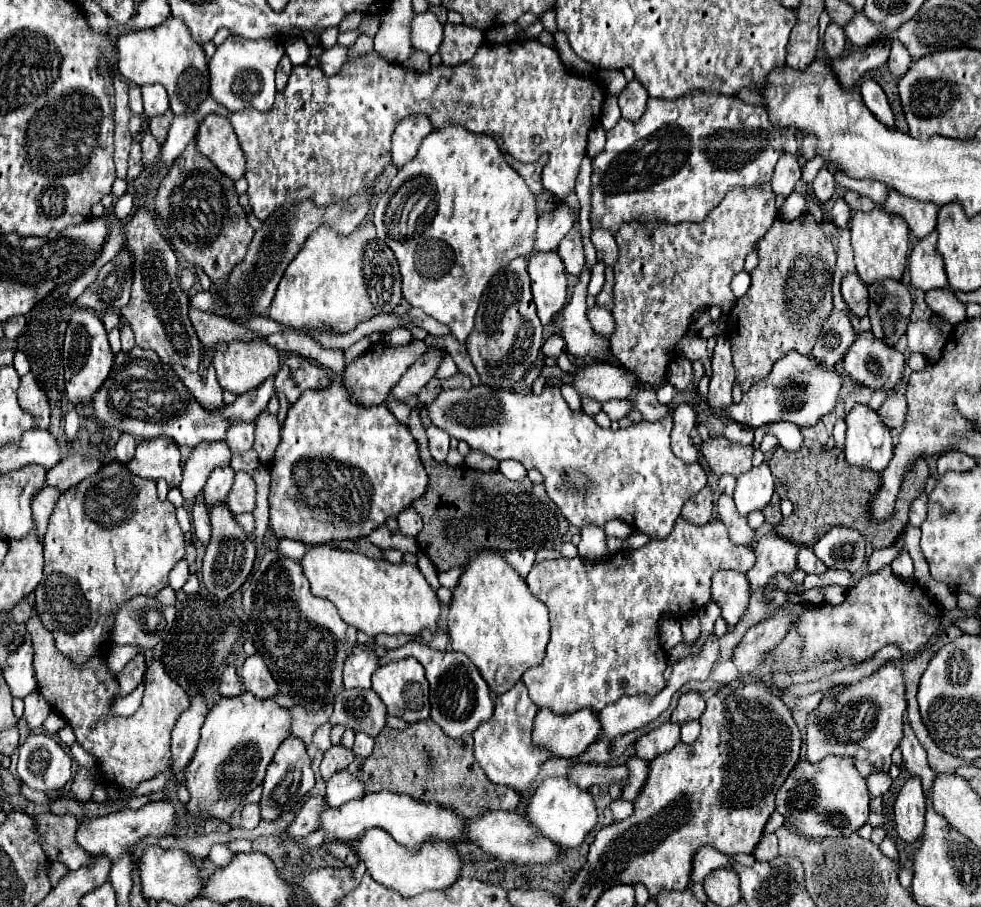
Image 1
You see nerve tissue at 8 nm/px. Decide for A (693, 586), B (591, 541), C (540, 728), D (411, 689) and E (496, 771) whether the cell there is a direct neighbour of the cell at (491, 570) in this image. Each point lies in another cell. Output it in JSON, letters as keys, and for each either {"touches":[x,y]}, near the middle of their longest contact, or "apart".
{"A":{"touches":[549,622]},"B":"apart","C":"apart","D":"apart","E":{"touches":[509,689]}}

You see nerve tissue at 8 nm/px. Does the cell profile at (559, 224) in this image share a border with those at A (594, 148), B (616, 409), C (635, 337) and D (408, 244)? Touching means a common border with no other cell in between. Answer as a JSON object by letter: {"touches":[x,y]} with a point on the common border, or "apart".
{"A":"apart","B":"apart","C":"apart","D":{"touches":[535,233]}}

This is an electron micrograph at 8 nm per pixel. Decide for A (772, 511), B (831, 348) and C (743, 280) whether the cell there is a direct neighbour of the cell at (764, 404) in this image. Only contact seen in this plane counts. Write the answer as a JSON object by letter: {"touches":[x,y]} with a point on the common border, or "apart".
{"A":"apart","B":{"touches":[821,362]},"C":"apart"}

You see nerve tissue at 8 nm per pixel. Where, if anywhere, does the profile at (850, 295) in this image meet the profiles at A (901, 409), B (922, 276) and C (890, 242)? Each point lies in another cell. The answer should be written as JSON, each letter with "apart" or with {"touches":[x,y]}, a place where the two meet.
{"A":"apart","B":"apart","C":{"touches":[860,278]}}

